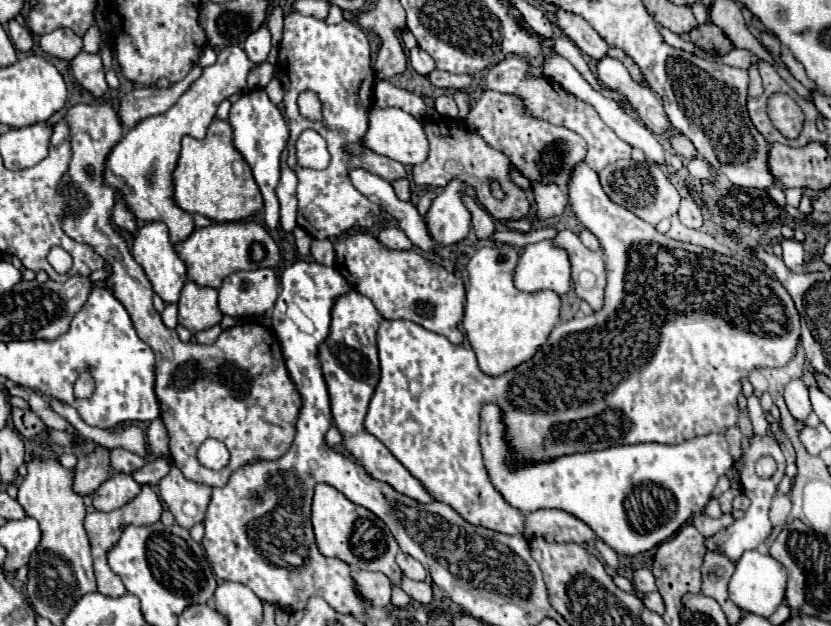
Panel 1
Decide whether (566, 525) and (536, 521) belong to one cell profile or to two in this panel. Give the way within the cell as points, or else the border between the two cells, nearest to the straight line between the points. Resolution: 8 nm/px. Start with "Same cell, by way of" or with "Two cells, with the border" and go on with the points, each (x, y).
Same cell, by way of (560, 520)

